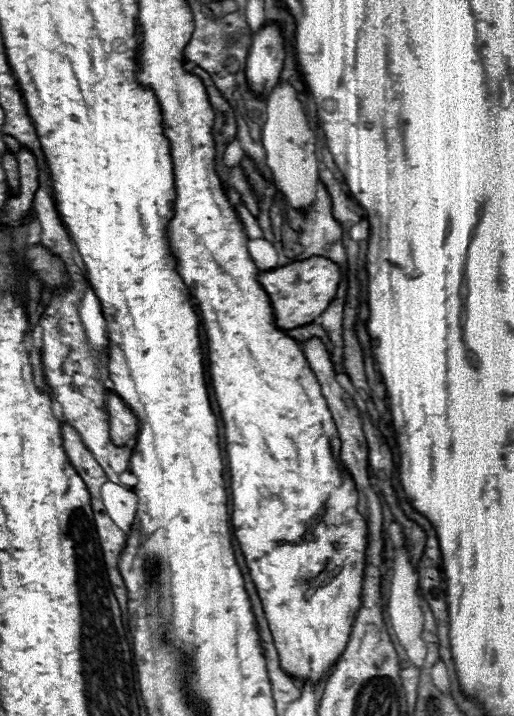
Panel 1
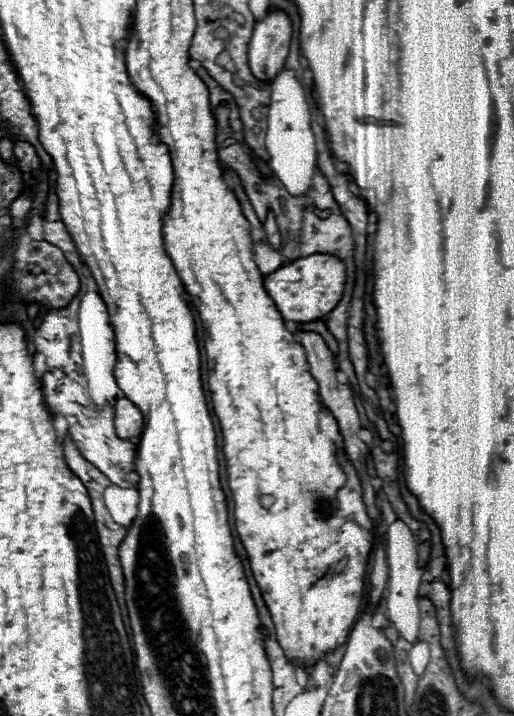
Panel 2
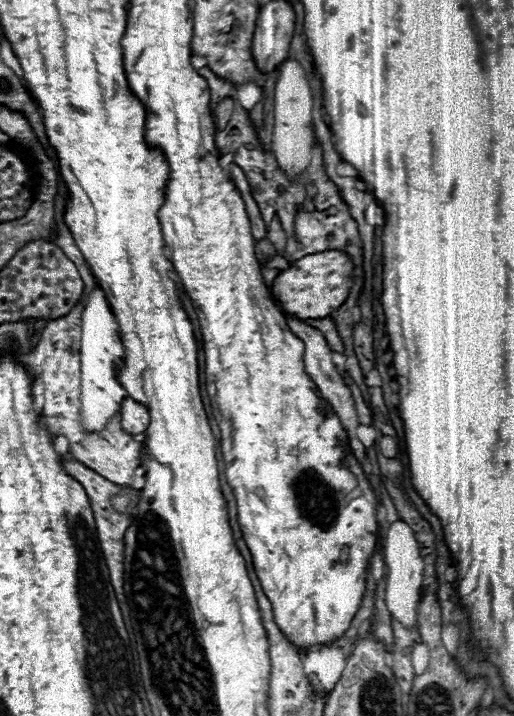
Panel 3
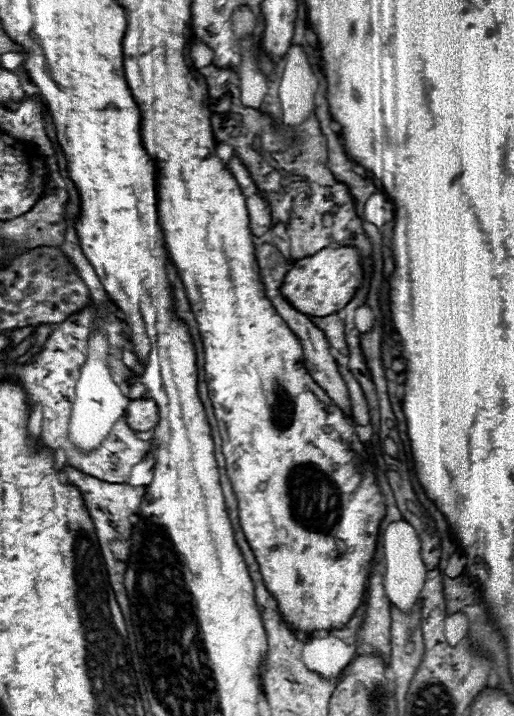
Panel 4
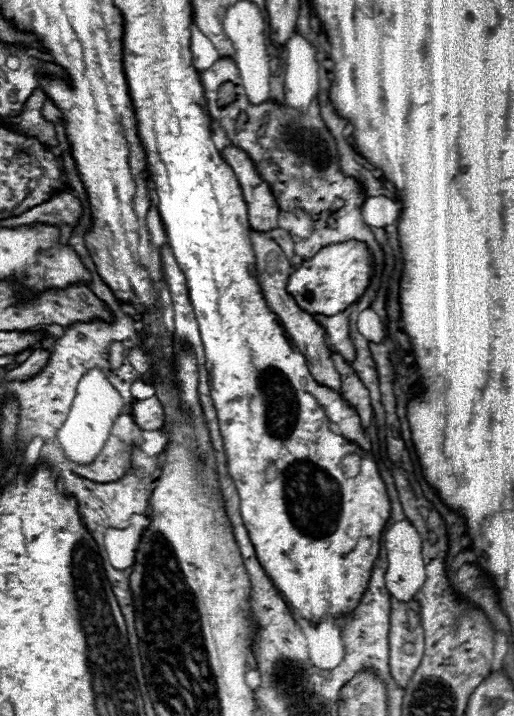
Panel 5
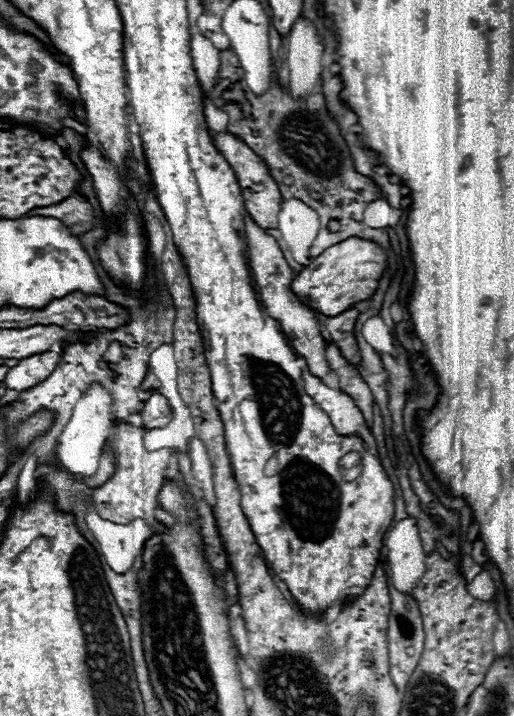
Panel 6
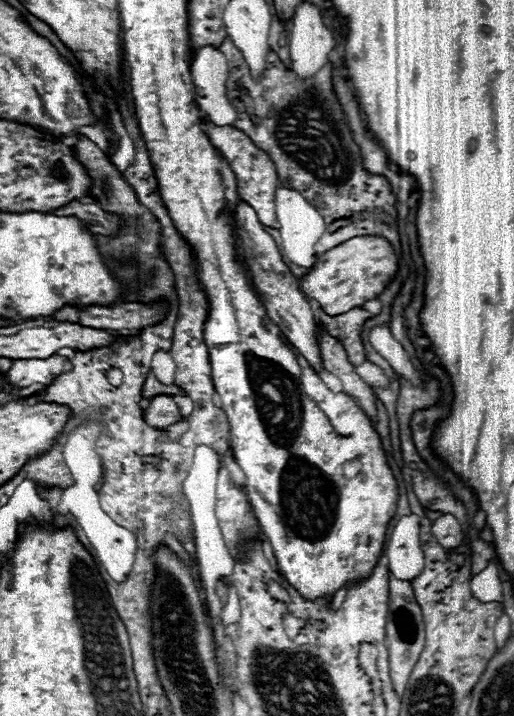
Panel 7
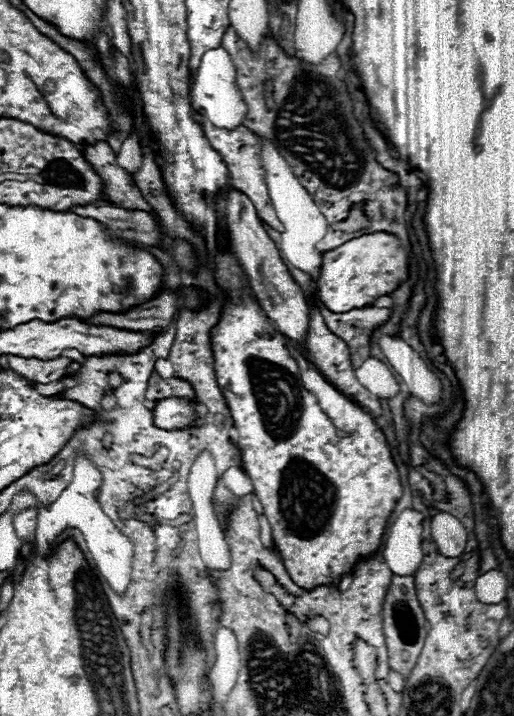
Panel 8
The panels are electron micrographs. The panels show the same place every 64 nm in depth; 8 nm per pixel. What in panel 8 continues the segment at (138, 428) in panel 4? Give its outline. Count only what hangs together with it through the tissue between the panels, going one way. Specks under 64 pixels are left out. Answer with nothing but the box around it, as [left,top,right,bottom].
[152,398,196,430]

